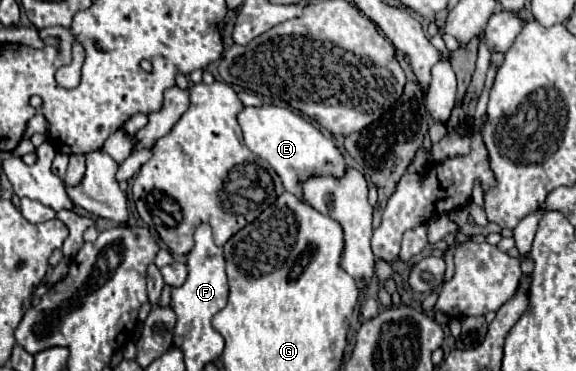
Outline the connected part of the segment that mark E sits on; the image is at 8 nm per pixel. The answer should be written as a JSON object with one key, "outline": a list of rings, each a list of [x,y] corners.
{"outline":[[[259,105],[259,107],[243,107],[237,115],[237,121],[243,131],[245,145],[265,159],[281,177],[281,183],[285,191],[295,193],[301,199],[299,191],[299,179],[307,179],[311,175],[343,175],[345,171],[345,159],[339,153],[339,149],[329,141],[313,123],[309,123],[305,117],[295,113],[289,107],[279,105]]]}

